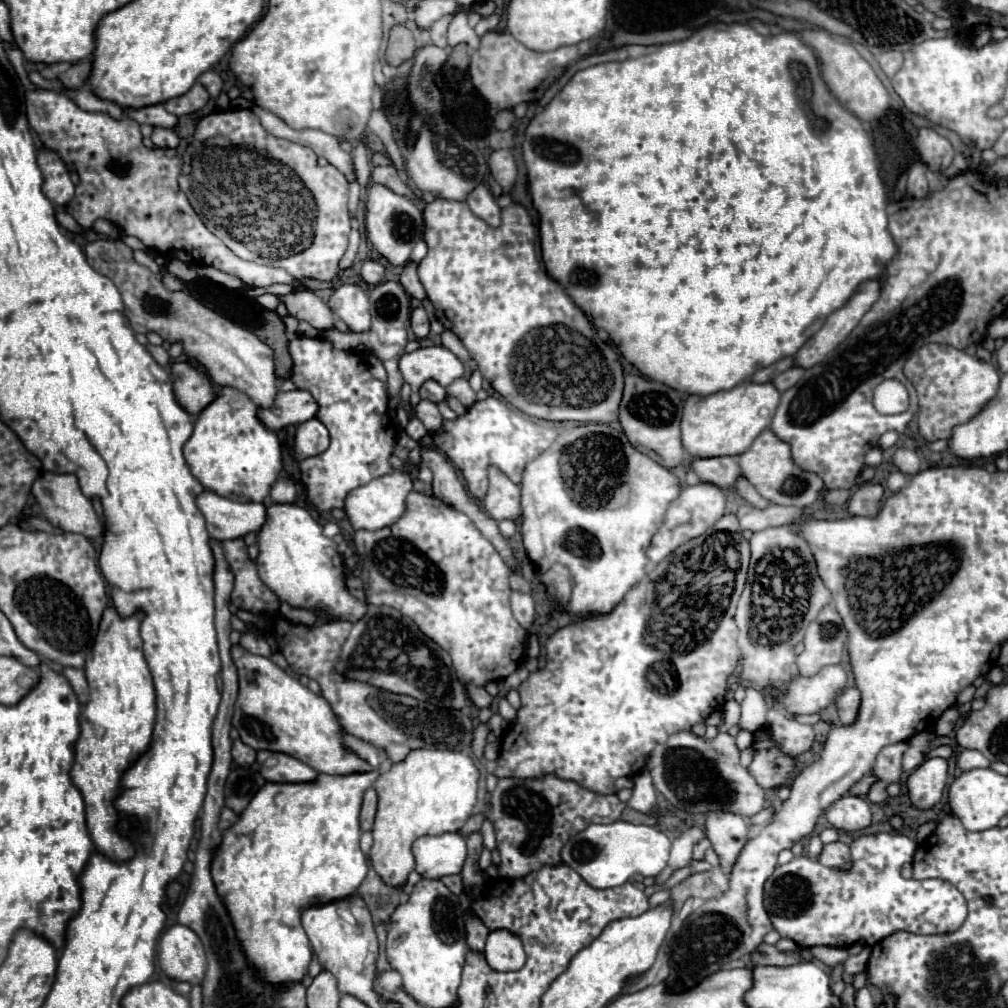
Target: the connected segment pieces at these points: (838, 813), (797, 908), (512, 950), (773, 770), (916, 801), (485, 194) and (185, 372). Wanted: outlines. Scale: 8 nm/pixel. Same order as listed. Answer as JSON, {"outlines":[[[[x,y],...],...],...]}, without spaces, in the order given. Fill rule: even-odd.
{"outlines":[[[[844,794],[824,810],[824,816],[838,830],[862,830],[870,826],[870,802],[864,796]]],[[[898,832],[866,834],[850,844],[848,870],[822,866],[818,860],[812,860],[808,856],[796,856],[790,862],[778,866],[764,886],[764,906],[774,930],[782,938],[794,940],[800,948],[848,948],[856,942],[866,942],[872,946],[898,930],[906,930],[912,934],[946,934],[958,930],[966,920],[966,900],[954,886],[950,886],[950,882],[902,878],[900,868],[904,862],[912,862],[916,846],[916,840],[910,840]]],[[[492,930],[486,938],[484,958],[492,970],[514,972],[526,962],[526,952],[520,938],[510,930]]],[[[768,730],[754,732],[754,760],[748,766],[748,772],[762,788],[780,788],[788,778],[798,774],[796,758],[782,752],[778,742],[772,740]]],[[[930,758],[908,776],[906,786],[914,808],[930,810],[934,804],[940,802],[948,778],[946,770],[948,764],[944,758]]],[[[484,184],[476,186],[474,192],[468,196],[466,202],[468,202],[470,210],[472,210],[478,218],[482,218],[486,224],[490,224],[490,226],[500,226],[500,208],[498,208],[494,196],[490,194],[488,186],[484,186]]],[[[174,362],[170,366],[170,376],[178,404],[188,414],[200,414],[218,396],[204,370],[190,362]]]]}

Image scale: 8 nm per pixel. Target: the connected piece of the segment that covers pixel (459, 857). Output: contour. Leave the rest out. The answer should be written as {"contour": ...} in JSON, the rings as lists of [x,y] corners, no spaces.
{"contour":[[[454,834],[422,836],[412,844],[412,854],[416,860],[416,872],[422,878],[438,880],[450,874],[458,874],[466,860],[466,840]]]}

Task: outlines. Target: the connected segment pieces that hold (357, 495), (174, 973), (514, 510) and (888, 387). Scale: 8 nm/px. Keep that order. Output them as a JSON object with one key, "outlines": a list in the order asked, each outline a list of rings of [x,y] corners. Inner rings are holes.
{"outlines":[[[[398,468],[388,476],[376,478],[372,482],[368,482],[366,486],[358,486],[358,490],[352,490],[346,496],[346,506],[344,512],[352,524],[352,528],[362,528],[362,530],[380,530],[384,526],[394,524],[402,512],[406,510],[406,496],[408,492],[414,488],[412,478],[410,478],[410,470],[408,468]]],[[[176,924],[172,928],[168,928],[160,942],[158,942],[158,962],[162,972],[176,982],[188,982],[192,986],[202,984],[204,974],[206,974],[206,956],[204,956],[204,946],[200,942],[200,938],[186,926]]],[[[490,470],[490,488],[484,500],[484,510],[496,522],[518,520],[522,516],[520,508],[520,486],[510,482],[500,470]]],[[[886,380],[874,390],[874,408],[880,414],[902,414],[908,410],[908,398],[908,390],[900,380]]]]}

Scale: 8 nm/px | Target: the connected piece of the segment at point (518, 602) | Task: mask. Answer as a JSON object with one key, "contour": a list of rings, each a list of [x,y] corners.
{"contour":[[[512,592],[510,596],[510,606],[512,606],[512,614],[518,620],[518,624],[524,630],[530,630],[532,622],[534,622],[534,600],[530,594],[522,594],[522,592]]]}

